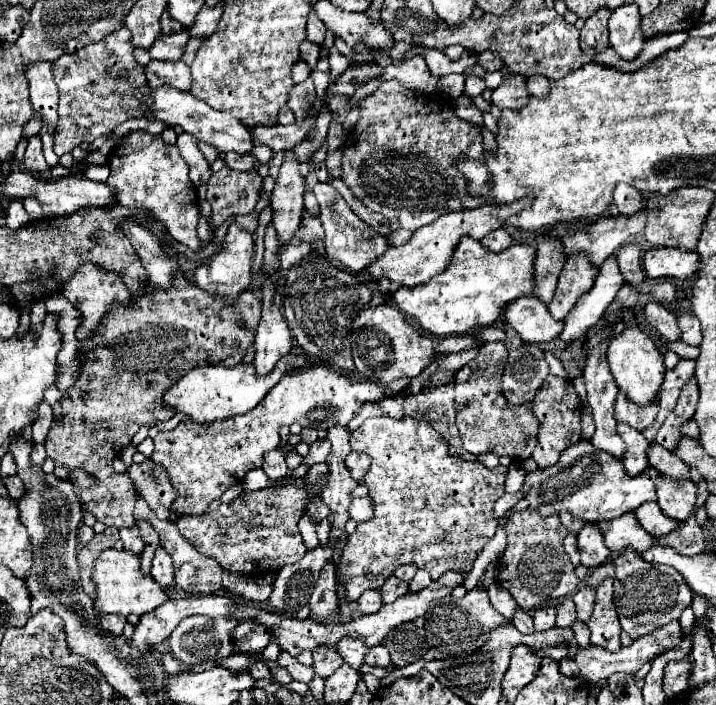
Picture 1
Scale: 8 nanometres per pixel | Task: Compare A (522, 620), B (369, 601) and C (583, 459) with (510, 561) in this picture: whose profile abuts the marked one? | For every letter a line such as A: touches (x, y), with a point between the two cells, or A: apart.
A: touches (523, 609)
B: apart
C: touches (541, 513)

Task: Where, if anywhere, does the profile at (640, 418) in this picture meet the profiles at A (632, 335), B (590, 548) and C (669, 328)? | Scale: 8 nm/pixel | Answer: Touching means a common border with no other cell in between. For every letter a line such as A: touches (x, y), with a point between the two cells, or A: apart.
A: touches (635, 402)
B: apart
C: apart

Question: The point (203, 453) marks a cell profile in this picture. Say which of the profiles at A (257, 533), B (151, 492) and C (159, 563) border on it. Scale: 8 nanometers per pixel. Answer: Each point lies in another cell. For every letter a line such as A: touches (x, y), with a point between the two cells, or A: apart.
A: touches (198, 514)
B: touches (171, 484)
C: apart

